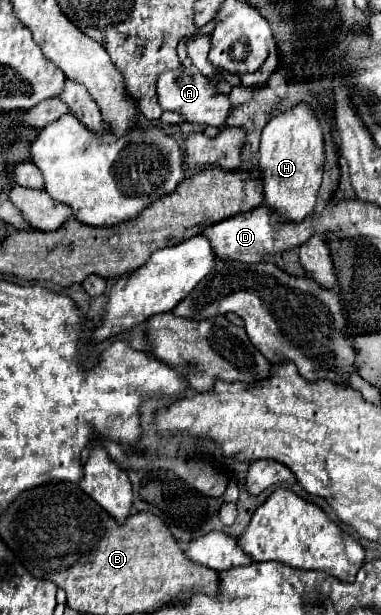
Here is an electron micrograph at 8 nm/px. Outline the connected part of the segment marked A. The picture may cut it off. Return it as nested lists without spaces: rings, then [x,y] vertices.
[[[180,66],[176,70],[166,70],[156,80],[158,102],[162,110],[178,112],[188,124],[194,126],[222,126],[230,114],[230,100],[224,94],[216,94],[216,86],[208,82],[194,66]]]

